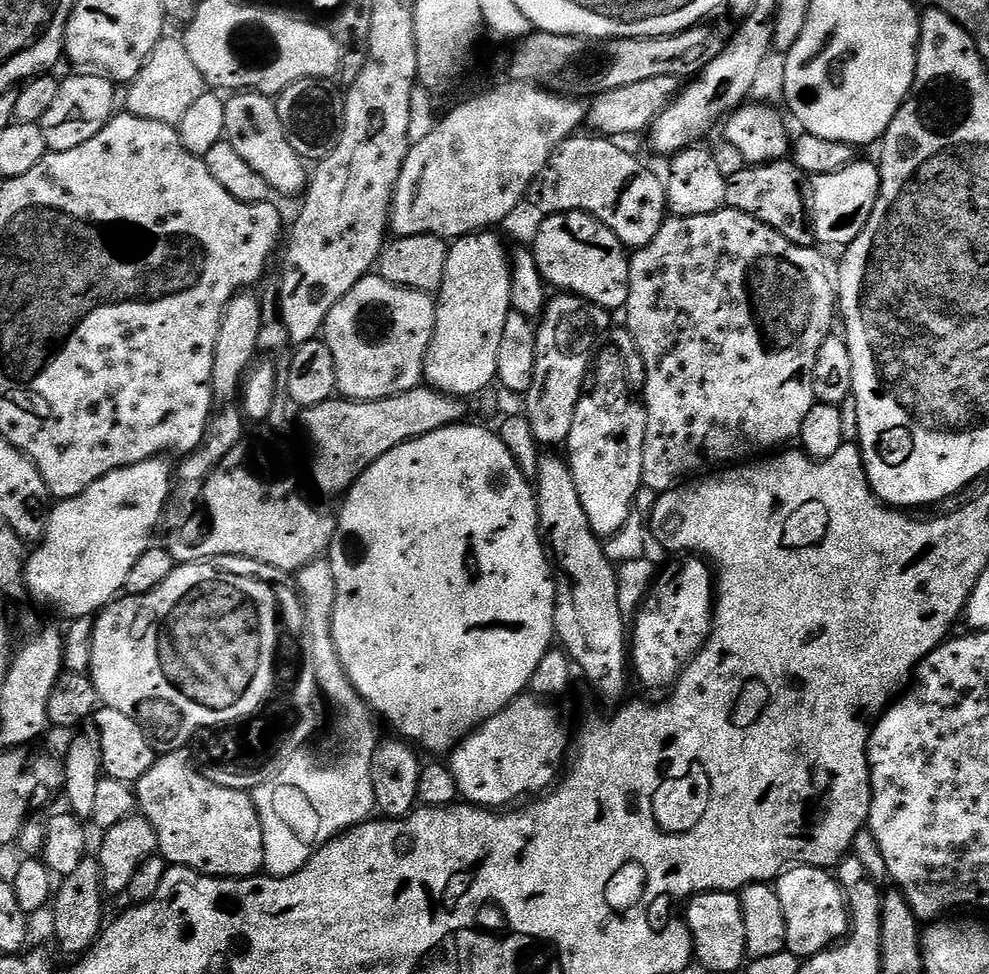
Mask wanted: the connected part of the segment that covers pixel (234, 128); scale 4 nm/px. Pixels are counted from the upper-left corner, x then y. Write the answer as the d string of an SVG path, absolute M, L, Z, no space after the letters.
M237 92L224 100L224 113L224 134L230 146L234 146L244 161L250 162L250 166L266 178L273 193L299 197L307 189L310 172L304 169L305 161L292 149L290 142L286 142L275 99L261 92Z

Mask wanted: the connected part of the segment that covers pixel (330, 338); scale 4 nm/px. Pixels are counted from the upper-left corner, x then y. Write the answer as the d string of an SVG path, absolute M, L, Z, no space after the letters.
M378 274L364 276L324 319L322 339L330 346L330 354L334 354L337 393L346 400L381 400L421 387L424 359L434 338L435 325L436 300L429 293L394 286Z

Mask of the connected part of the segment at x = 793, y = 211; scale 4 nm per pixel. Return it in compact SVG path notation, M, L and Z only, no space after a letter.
M791 159L769 160L766 164L755 166L740 166L737 172L729 171L727 173L728 181L726 182L726 205L734 210L742 210L742 214L750 214L758 218L766 226L778 230L782 238L786 238L791 244L797 244L803 248L811 248L816 244L816 236L812 233L812 222L808 210L808 201L806 199L806 184L802 179L802 173Z

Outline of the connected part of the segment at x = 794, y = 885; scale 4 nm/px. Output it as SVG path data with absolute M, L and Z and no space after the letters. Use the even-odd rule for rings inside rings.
M793 866L780 873L774 887L778 902L782 902L782 911L786 914L787 951L799 958L807 958L848 935L850 917L844 891L835 875L822 868Z

